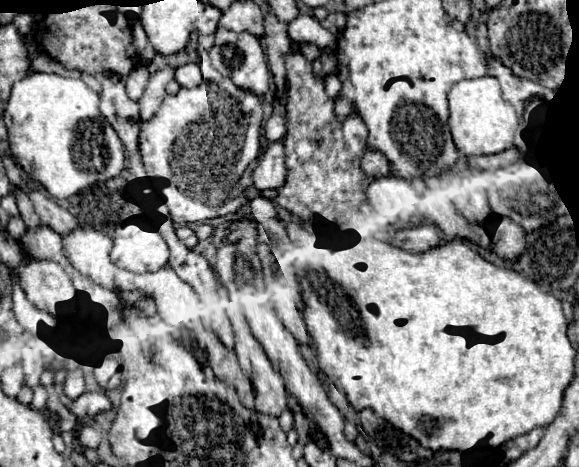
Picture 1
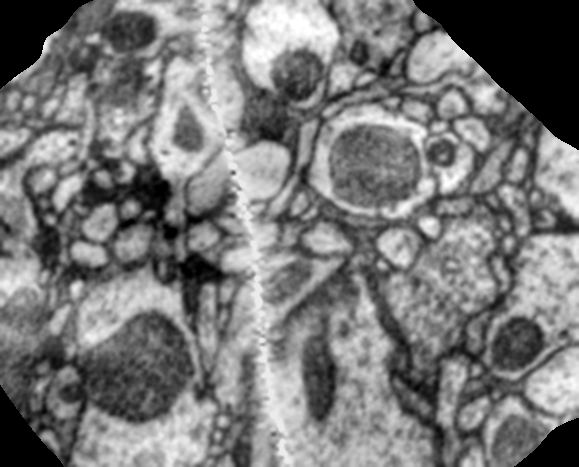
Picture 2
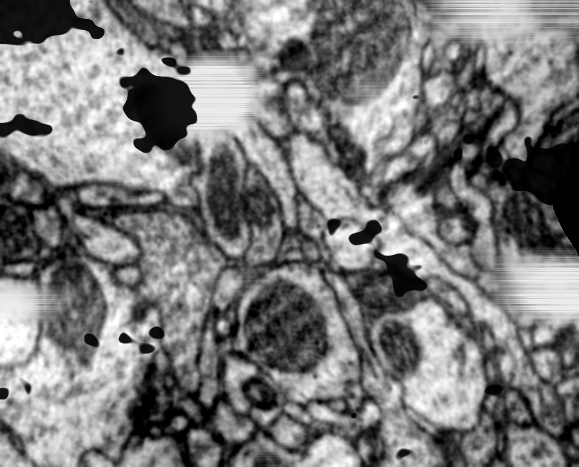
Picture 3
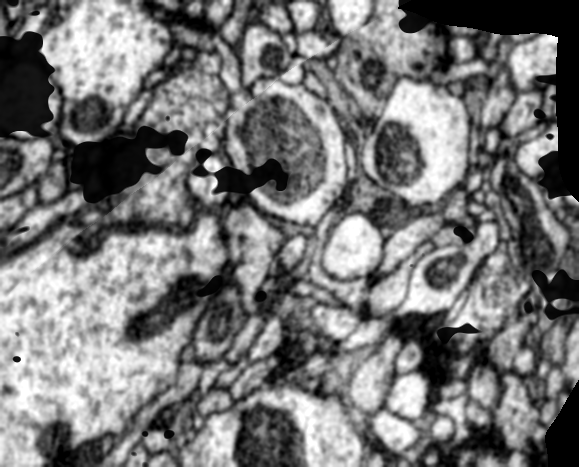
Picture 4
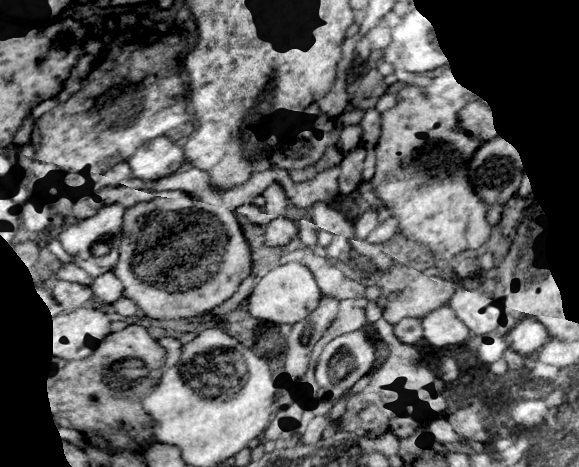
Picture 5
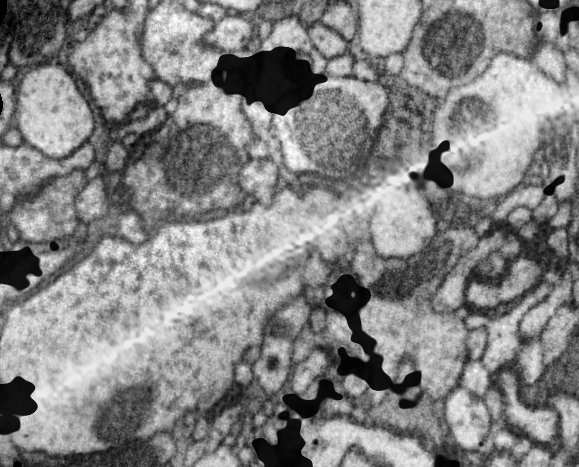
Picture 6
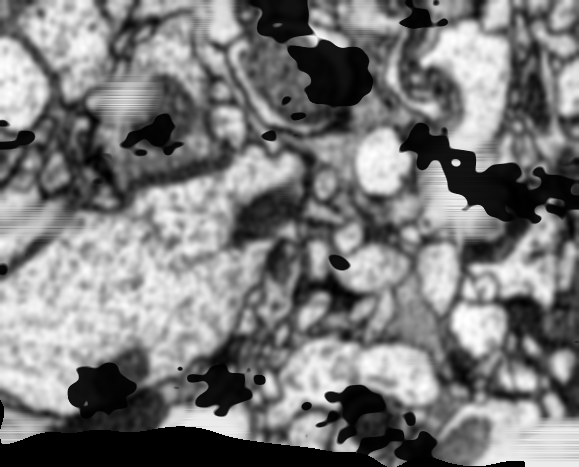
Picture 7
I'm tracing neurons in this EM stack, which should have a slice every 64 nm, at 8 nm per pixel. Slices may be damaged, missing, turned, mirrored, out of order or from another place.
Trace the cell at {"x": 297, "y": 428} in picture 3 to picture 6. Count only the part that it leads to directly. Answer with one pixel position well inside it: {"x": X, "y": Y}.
{"x": 338, "y": 16}

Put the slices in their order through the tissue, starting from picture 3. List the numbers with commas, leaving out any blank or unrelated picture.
3, 1, 2, 4, 5, 7, 6

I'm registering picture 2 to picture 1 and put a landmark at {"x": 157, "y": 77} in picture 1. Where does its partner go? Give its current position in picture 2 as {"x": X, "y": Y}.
{"x": 387, "y": 86}

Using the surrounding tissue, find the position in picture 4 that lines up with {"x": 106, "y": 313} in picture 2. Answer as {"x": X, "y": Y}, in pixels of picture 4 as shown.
{"x": 334, "y": 450}

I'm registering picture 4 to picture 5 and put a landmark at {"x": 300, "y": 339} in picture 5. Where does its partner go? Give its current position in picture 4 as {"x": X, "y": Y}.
{"x": 403, "y": 241}

